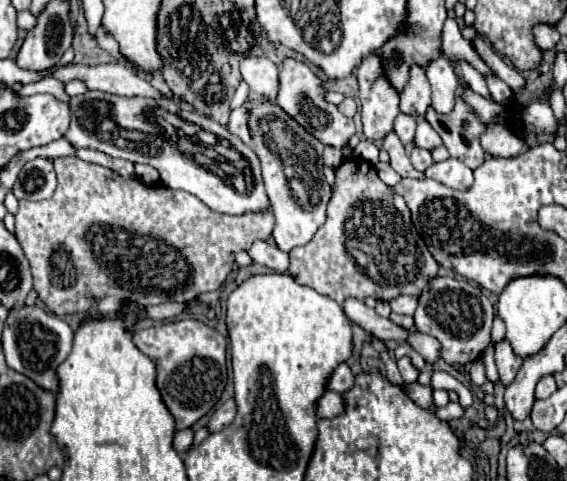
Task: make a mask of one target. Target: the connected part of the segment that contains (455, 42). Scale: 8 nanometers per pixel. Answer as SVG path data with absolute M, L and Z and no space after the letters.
M447 19L443 27L443 55L449 61L469 61L475 69L479 69L483 75L491 73L491 69L485 65L485 61L477 55L471 41L461 37L461 31L457 27L455 19Z

